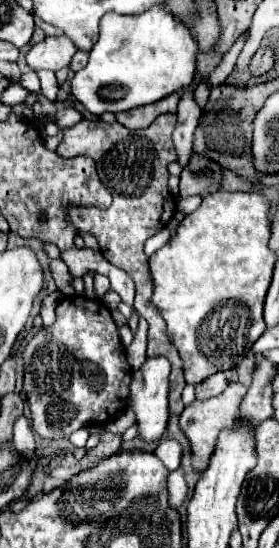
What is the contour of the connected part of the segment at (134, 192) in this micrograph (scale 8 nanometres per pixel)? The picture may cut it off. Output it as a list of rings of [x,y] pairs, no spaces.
[[[160,115],[156,121],[144,129],[130,133],[120,123],[104,123],[100,119],[82,119],[80,123],[66,127],[60,147],[56,149],[60,157],[76,157],[88,155],[96,161],[100,171],[100,179],[104,181],[106,189],[112,193],[114,201],[108,209],[98,207],[82,207],[82,205],[68,205],[68,221],[82,231],[92,233],[98,239],[98,251],[108,259],[112,265],[124,269],[134,285],[136,285],[136,301],[134,309],[148,321],[148,357],[166,357],[172,365],[170,371],[170,415],[180,415],[182,405],[182,361],[176,349],[166,335],[166,325],[160,313],[152,307],[152,277],[148,273],[148,257],[144,253],[144,241],[152,237],[156,231],[168,225],[174,217],[176,205],[174,197],[168,191],[168,163],[176,161],[176,151],[172,145],[172,131],[176,127],[176,115]]]

